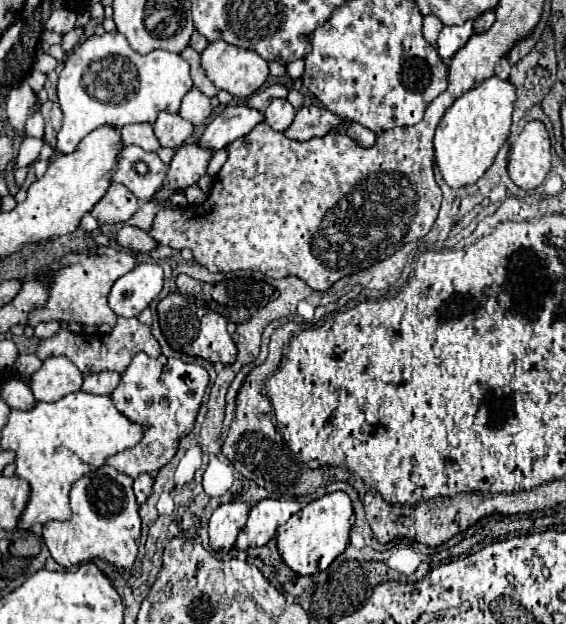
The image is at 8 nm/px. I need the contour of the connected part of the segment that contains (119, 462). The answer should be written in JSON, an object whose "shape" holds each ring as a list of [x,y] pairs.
{"shape":[[[139,352],[121,374],[121,382],[111,398],[127,418],[145,426],[145,436],[137,446],[111,456],[107,464],[131,478],[137,478],[143,472],[157,472],[165,466],[175,456],[179,440],[193,430],[207,384],[209,372],[201,364],[183,362],[163,354],[159,358],[151,358]]]}

